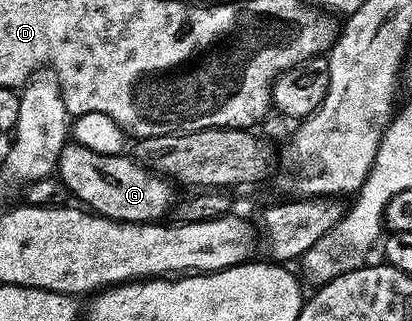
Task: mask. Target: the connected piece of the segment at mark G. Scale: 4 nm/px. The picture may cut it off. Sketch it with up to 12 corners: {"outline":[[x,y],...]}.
{"outline":[[70,142],[56,172],[79,205],[121,224],[157,224],[175,185],[123,154]]}

